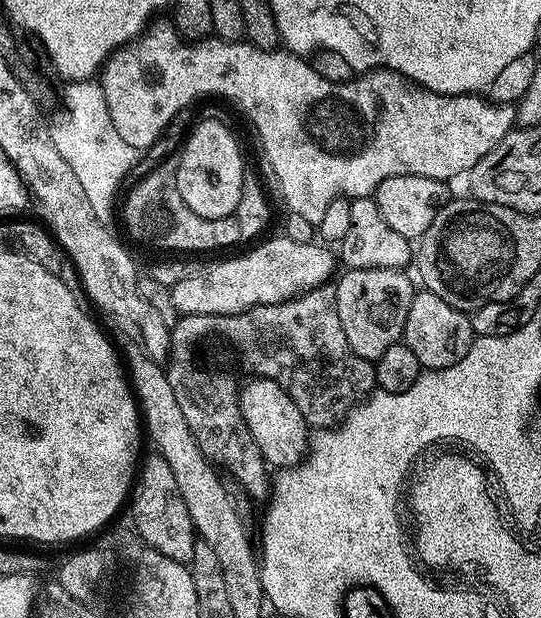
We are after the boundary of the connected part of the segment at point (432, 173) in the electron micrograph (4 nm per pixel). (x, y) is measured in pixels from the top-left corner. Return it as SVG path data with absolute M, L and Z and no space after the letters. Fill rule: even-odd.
M172 22L156 23L132 43L114 51L99 72L111 122L123 141L136 149L149 147L188 103L204 95L222 95L230 99L257 130L261 151L277 178L286 208L314 225L323 221L323 213L331 201L372 196L387 177L414 175L452 181L456 175L464 176L484 155L491 153L517 123L517 113L512 106L492 102L477 93L440 95L384 69L366 71L345 83L332 83L315 73L312 62L284 49L264 51L248 41L228 43L216 37L186 42Z

